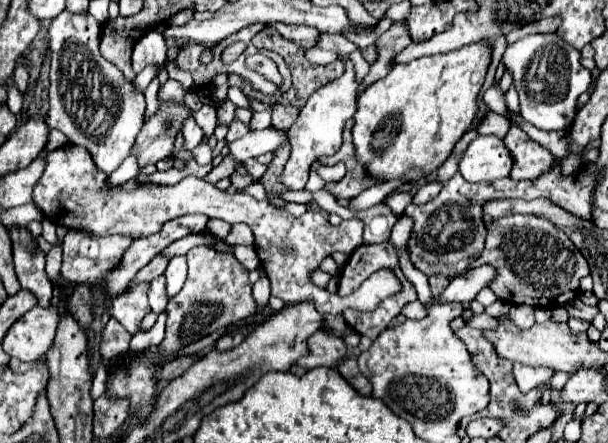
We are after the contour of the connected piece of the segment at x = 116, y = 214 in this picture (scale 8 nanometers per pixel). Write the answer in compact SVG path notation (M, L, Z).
M64 145L48 153L46 169L34 187L32 199L54 225L84 231L94 237L116 233L132 235L134 239L146 237L158 233L166 221L188 213L202 213L230 225L246 223L252 229L256 253L270 279L272 297L282 299L286 305L312 301L318 313L340 315L346 307L344 297L330 295L328 291L316 287L310 275L318 269L324 257L336 251L350 255L362 245L362 221L350 219L334 227L320 211L306 211L302 217L294 217L286 209L274 207L270 201L258 201L242 191L232 195L198 177L184 177L176 185L138 185L134 191L122 191L106 185L106 179L108 175L94 167L90 151L78 145Z

